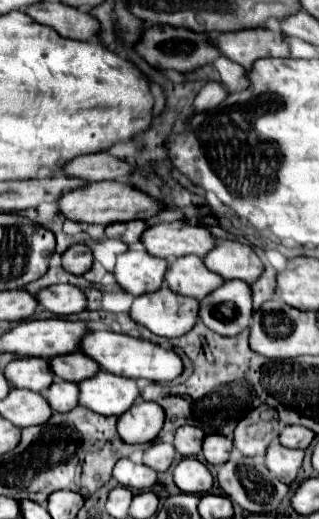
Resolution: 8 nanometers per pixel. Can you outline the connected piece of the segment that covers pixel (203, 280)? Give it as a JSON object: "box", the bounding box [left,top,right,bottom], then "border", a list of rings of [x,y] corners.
{"box":[165,255,223,301],"border":[[[187,255],[171,261],[165,273],[165,283],[173,293],[193,297],[197,301],[217,289],[221,281],[223,279],[217,277],[217,273],[205,269],[203,261],[197,255]]]}

